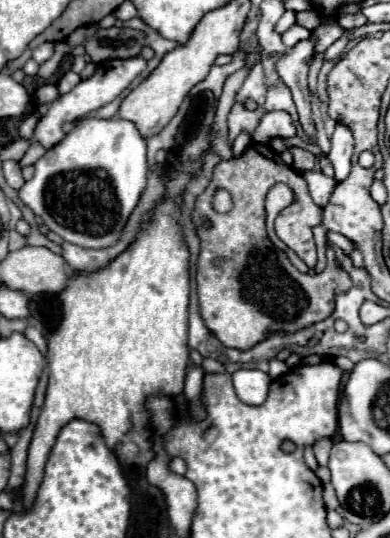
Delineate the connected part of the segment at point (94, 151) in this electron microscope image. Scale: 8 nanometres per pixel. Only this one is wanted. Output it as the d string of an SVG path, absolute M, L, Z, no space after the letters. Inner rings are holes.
M82 118L34 168L32 180L18 190L20 200L62 240L84 248L106 248L118 240L146 188L146 140L130 120Z

